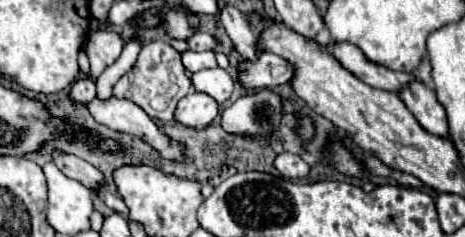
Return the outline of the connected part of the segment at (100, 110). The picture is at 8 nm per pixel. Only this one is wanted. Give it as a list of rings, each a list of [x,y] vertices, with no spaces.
[[[94,98],[86,108],[92,112],[96,122],[100,122],[112,130],[126,132],[134,138],[140,138],[142,142],[150,144],[156,152],[160,152],[160,156],[164,160],[170,160],[170,162],[184,162],[186,160],[184,144],[166,136],[148,118],[148,114],[144,110],[140,110],[140,106],[136,106],[134,102],[116,100],[116,98],[100,102],[98,98]]]

